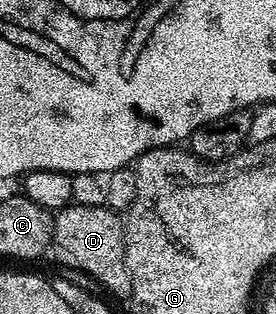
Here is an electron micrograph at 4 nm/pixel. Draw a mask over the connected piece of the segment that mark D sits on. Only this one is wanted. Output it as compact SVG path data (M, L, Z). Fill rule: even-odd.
M67 204L66 207L55 213L53 222L53 240L55 251L60 251L60 256L68 264L73 264L77 273L83 273L89 281L97 280L108 292L116 296L131 297L132 283L126 266L126 250L124 249L124 225L119 211L113 211L108 206L82 206L81 204Z

